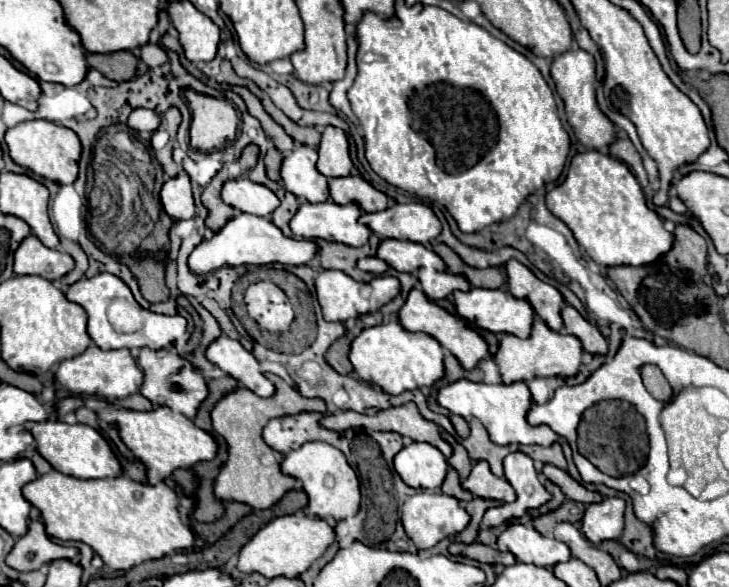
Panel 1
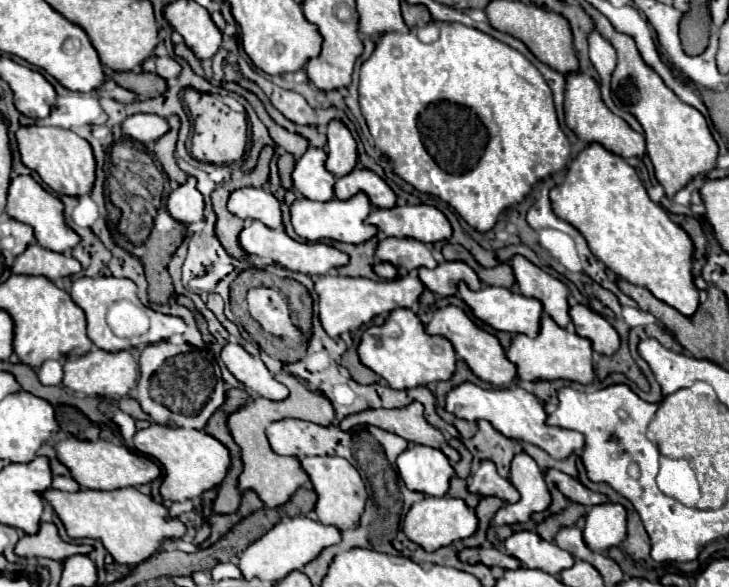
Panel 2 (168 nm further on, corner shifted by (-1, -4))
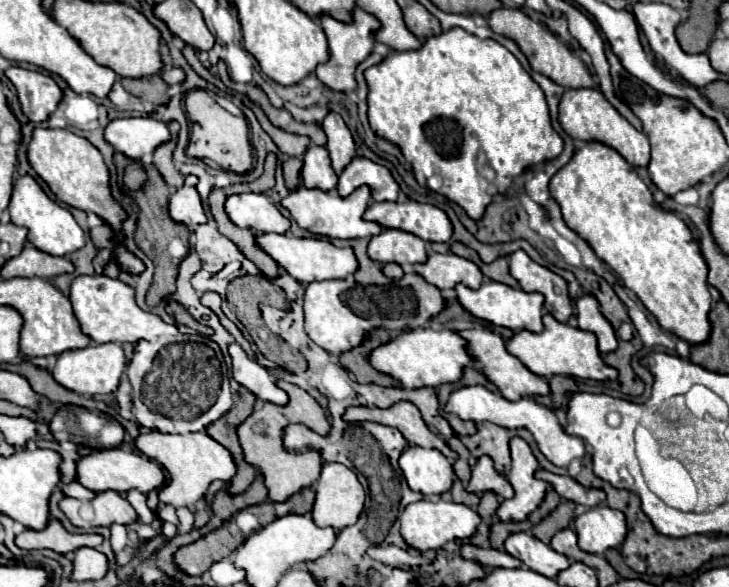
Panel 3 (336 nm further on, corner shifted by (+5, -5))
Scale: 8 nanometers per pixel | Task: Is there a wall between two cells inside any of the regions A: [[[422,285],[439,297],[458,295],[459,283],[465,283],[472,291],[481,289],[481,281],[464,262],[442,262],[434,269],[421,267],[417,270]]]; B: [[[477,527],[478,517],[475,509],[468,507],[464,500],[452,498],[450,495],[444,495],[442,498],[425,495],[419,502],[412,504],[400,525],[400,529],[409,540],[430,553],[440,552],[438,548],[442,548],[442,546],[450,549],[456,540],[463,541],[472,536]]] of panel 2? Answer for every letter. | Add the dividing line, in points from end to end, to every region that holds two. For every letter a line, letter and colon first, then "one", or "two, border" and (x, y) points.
A: one
B: one

